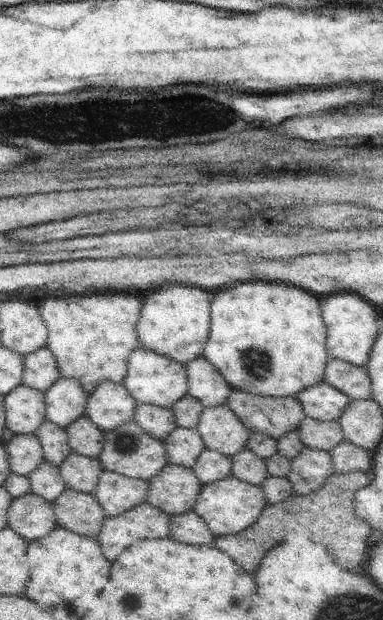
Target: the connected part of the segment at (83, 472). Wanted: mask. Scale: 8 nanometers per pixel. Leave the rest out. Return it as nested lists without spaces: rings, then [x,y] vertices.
[[[73,453],[61,464],[60,474],[67,489],[93,494],[104,472],[98,459]]]

